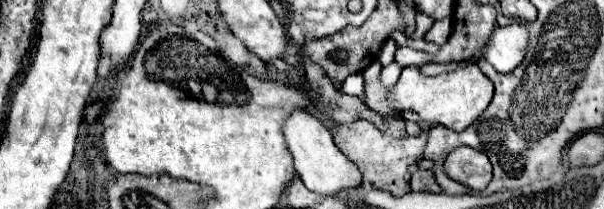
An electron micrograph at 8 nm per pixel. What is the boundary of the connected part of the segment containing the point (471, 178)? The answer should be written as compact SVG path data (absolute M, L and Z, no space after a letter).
M471 147L453 149L447 155L443 169L451 179L469 185L471 189L483 191L491 181L491 163L485 153L479 153Z

